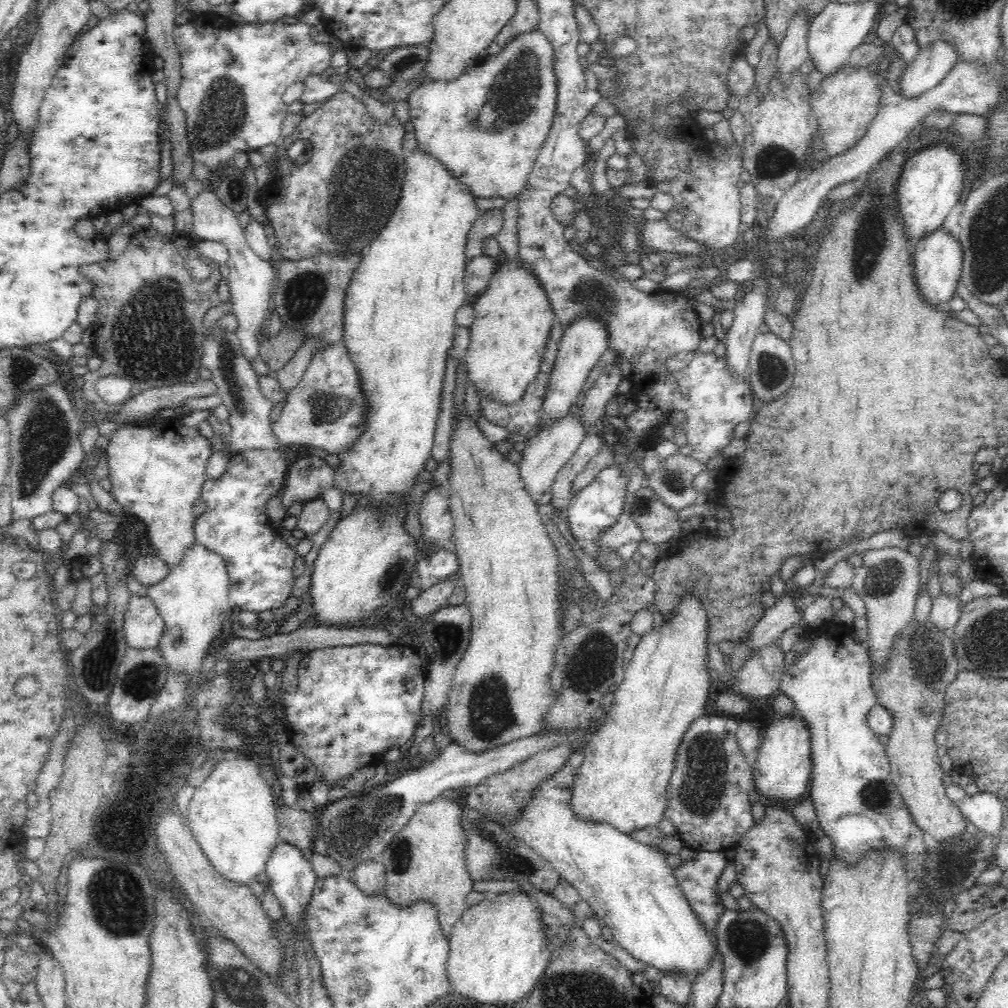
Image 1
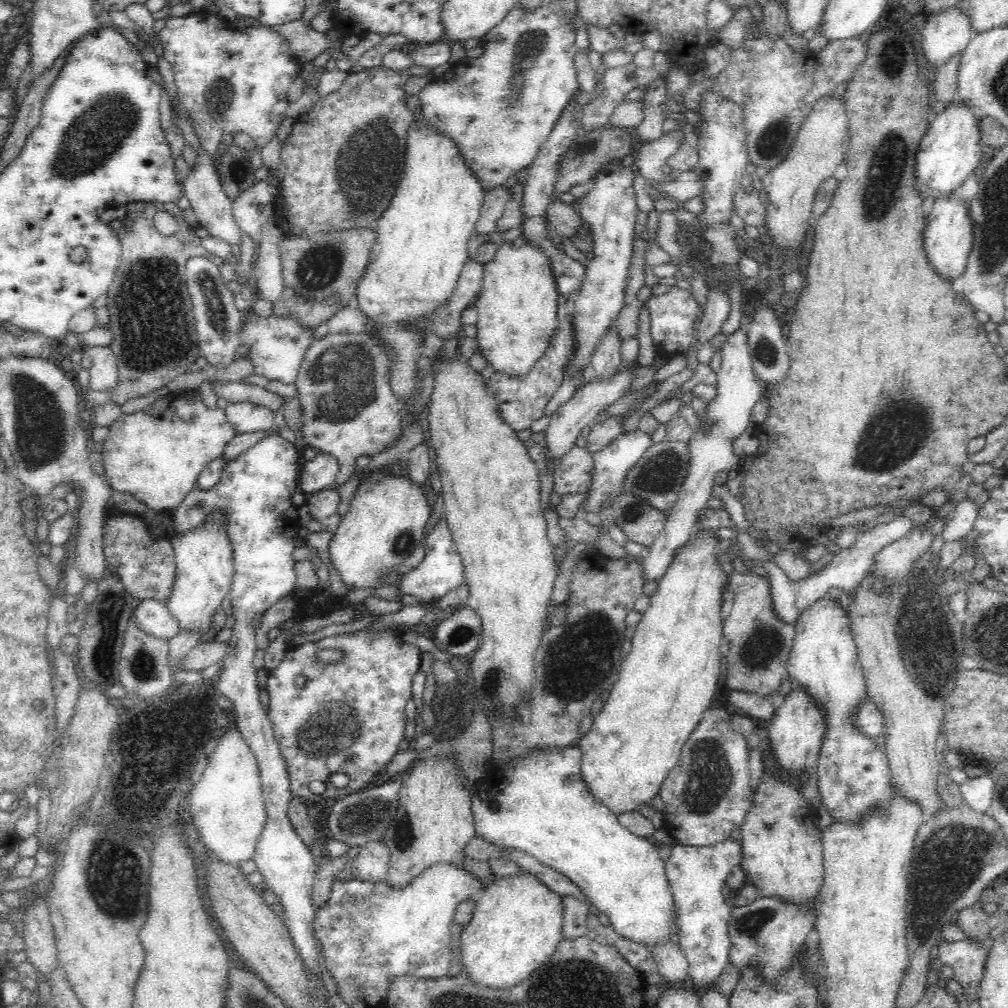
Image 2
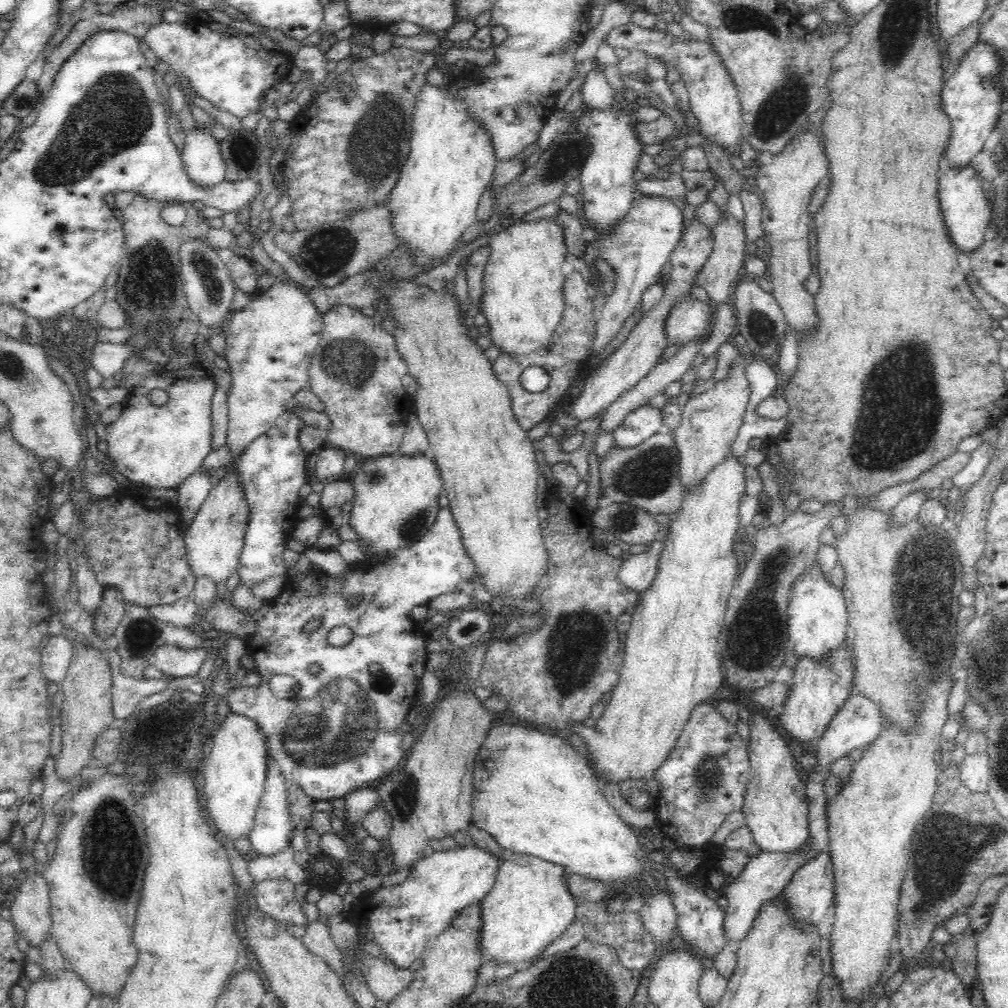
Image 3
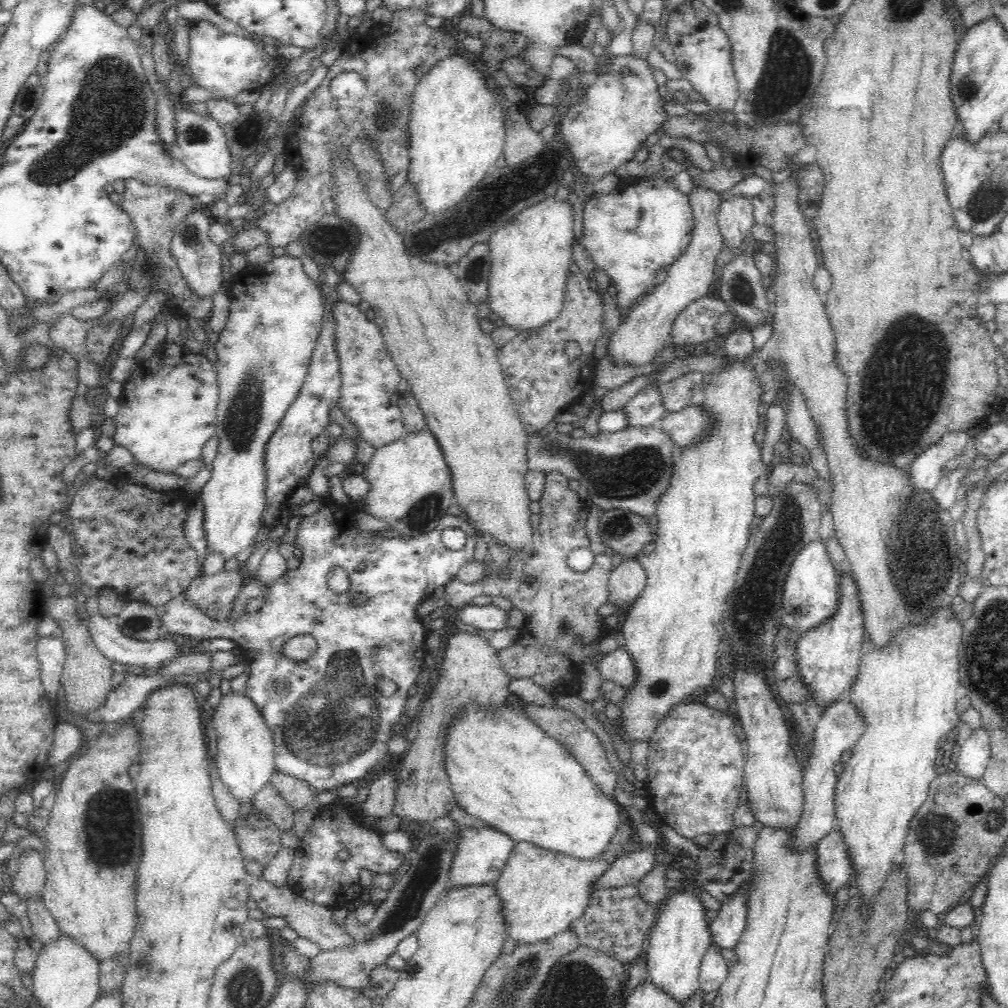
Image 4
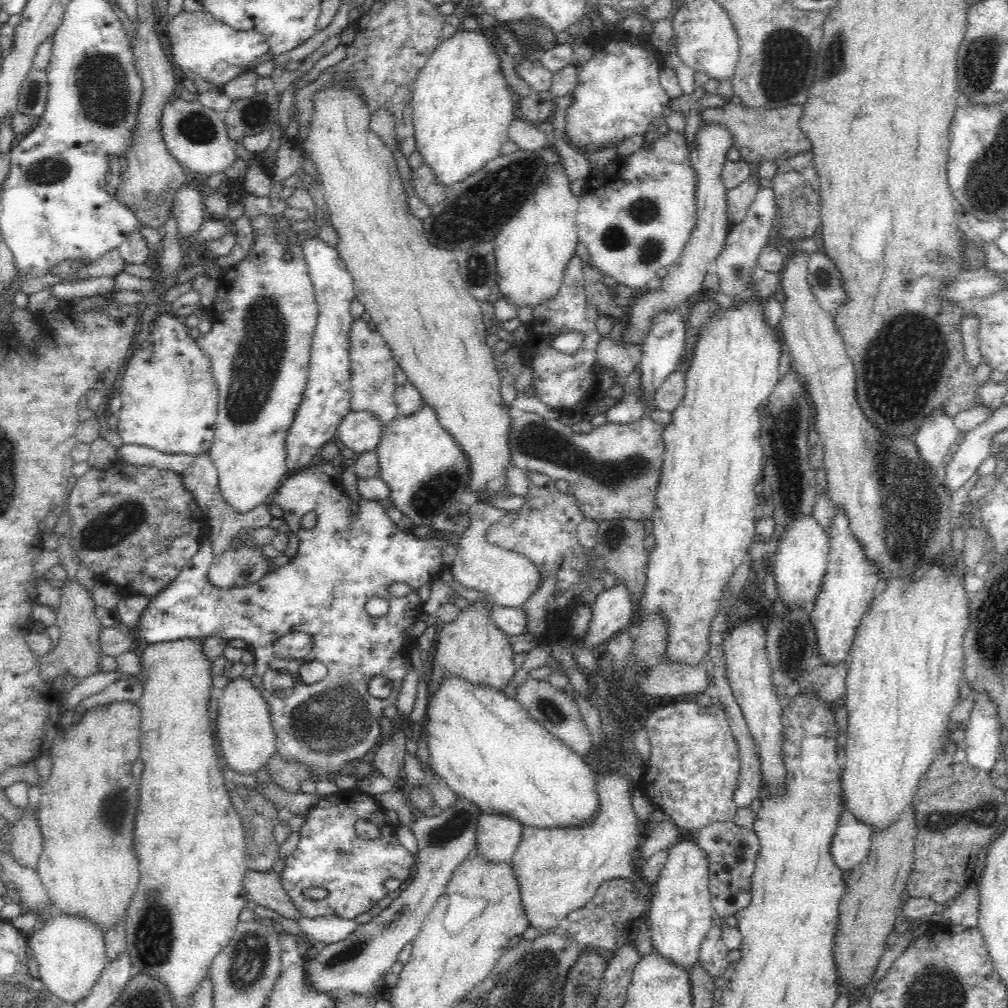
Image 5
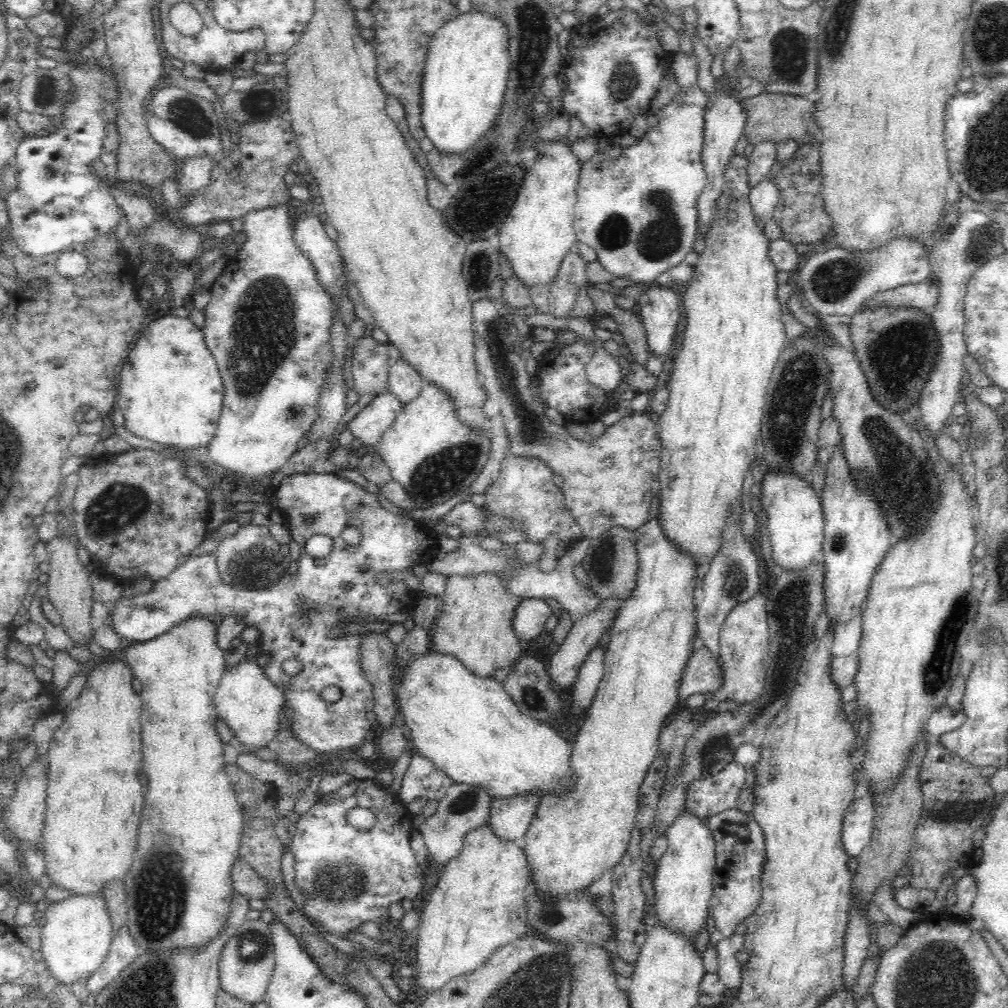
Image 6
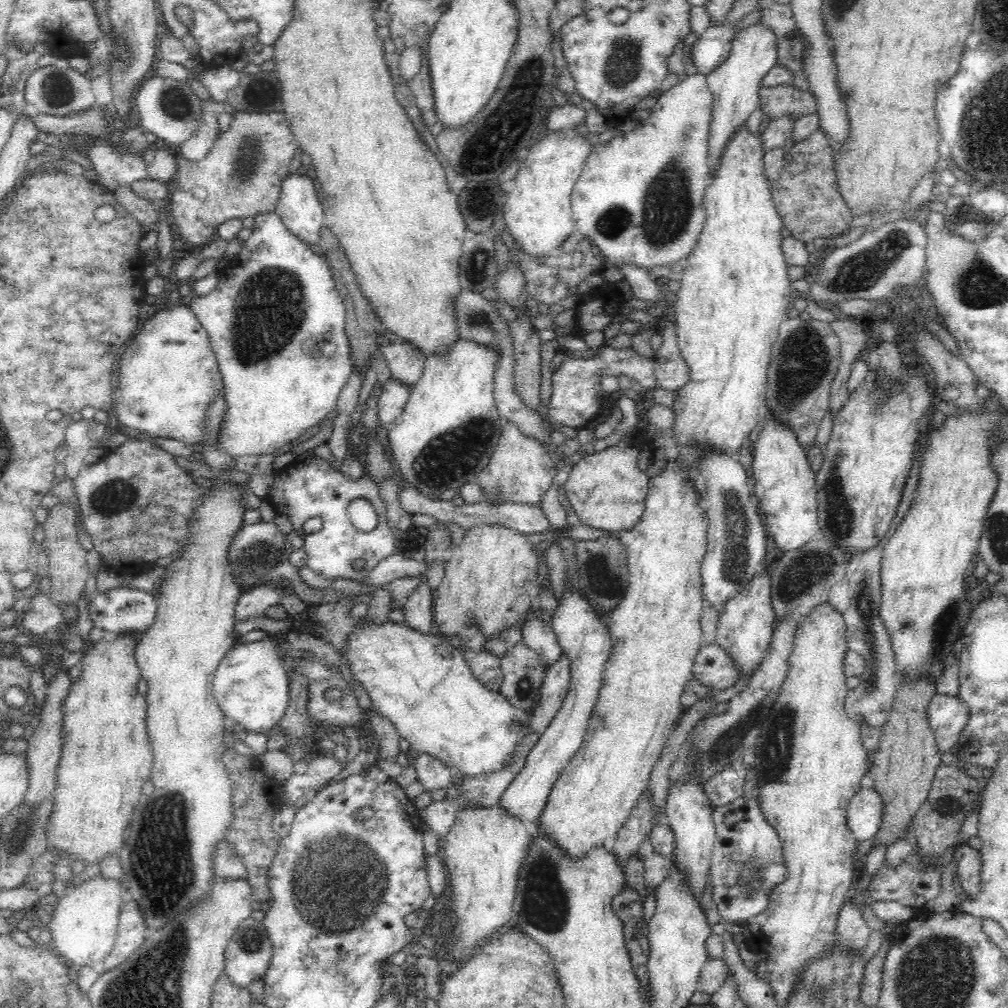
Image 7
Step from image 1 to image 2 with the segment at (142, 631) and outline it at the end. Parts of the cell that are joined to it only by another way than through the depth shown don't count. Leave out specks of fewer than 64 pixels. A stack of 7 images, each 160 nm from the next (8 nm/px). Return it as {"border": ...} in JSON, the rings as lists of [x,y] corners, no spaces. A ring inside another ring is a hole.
{"border":[[[155,599],[139,601],[133,608],[136,625],[150,635],[160,639],[171,639],[178,634],[178,621],[170,615],[164,602]]]}

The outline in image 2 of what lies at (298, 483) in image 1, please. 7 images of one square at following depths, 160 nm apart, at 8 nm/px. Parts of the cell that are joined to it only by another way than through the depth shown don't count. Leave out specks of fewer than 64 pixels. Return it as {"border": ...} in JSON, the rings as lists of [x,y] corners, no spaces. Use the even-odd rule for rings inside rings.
{"border":[[[318,452],[310,461],[306,461],[299,471],[299,486],[305,496],[322,490],[335,488],[340,464],[330,454]]]}

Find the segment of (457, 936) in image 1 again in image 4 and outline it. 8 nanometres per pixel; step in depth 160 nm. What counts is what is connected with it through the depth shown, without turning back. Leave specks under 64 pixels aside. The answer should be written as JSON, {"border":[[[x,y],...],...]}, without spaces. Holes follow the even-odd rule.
{"border":[[[619,824],[607,851],[595,861],[586,861],[546,851],[530,842],[517,842],[500,872],[494,887],[500,899],[500,911],[507,927],[507,937],[518,945],[546,941],[570,929],[572,922],[580,918],[588,906],[592,884],[628,843],[633,831],[626,824]]]}

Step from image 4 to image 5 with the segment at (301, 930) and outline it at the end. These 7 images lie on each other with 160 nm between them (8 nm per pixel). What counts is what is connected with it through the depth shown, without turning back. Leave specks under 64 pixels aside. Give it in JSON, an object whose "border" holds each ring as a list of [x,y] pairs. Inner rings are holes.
{"border":[[[248,869],[243,878],[243,887],[248,900],[258,906],[264,906],[284,918],[295,921],[304,916],[288,896],[280,874],[274,869],[262,872]]]}

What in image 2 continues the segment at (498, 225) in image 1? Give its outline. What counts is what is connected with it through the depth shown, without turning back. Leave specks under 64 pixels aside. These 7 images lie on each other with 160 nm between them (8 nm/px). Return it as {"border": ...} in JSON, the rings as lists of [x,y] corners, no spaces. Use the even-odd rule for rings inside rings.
{"border":[[[500,185],[485,192],[481,213],[478,222],[475,224],[473,236],[484,238],[492,232],[497,232],[497,226],[506,203],[509,201],[506,185]]]}

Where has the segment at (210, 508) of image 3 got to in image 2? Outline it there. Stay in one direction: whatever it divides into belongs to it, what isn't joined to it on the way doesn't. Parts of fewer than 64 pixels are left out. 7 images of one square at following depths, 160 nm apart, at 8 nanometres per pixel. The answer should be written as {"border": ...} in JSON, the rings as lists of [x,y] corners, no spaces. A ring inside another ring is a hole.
{"border":[[[216,513],[202,528],[171,538],[176,563],[175,582],[164,604],[170,615],[178,621],[178,633],[184,631],[203,636],[210,629],[216,611],[227,604],[234,574],[234,559],[224,522],[223,514]]]}

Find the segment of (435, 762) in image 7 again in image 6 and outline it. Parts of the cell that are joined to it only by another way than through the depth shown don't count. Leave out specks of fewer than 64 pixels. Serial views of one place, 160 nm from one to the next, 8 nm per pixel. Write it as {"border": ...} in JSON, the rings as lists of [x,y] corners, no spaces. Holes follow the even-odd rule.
{"border":[[[412,751],[411,761],[402,777],[398,798],[405,804],[416,798],[439,800],[446,794],[452,779],[425,756]]]}

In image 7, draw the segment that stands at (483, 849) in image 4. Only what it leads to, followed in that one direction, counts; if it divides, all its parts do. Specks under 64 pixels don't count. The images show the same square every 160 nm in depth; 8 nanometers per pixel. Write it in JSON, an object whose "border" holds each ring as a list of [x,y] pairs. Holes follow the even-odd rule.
{"border":[[[569,583],[550,623],[561,649],[569,656],[571,679],[568,694],[564,697],[560,710],[554,714],[552,722],[548,724],[549,728],[530,749],[524,766],[518,770],[518,774],[514,776],[514,780],[504,790],[497,803],[504,811],[508,811],[508,815],[518,817],[522,823],[535,822],[542,814],[554,782],[584,741],[590,717],[598,700],[603,670],[613,646],[607,624],[600,621],[591,602],[572,592]]]}

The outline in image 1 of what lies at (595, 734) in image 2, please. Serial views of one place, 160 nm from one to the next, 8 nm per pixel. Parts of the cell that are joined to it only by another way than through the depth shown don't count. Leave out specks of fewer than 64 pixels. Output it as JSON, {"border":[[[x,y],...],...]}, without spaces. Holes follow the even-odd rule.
{"border":[[[688,594],[675,606],[675,615],[665,621],[662,628],[652,629],[641,638],[625,669],[624,680],[614,688],[614,700],[599,726],[600,730],[581,749],[585,759],[578,771],[570,800],[572,813],[578,819],[608,823],[620,833],[630,836],[634,831],[657,827],[664,819],[666,790],[674,770],[676,750],[688,726],[706,714],[704,710],[710,688],[706,628],[708,619],[704,607],[696,596]]]}

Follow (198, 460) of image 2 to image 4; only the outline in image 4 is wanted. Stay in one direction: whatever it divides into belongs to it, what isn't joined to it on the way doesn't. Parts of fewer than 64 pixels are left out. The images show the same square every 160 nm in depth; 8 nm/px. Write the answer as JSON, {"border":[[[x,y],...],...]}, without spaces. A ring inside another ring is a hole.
{"border":[[[178,343],[160,344],[153,356],[139,363],[134,374],[124,383],[115,416],[116,431],[111,437],[116,446],[124,446],[132,454],[135,464],[155,472],[176,474],[182,464],[201,458],[206,441],[215,434],[218,401],[217,372],[206,355],[190,351]]]}

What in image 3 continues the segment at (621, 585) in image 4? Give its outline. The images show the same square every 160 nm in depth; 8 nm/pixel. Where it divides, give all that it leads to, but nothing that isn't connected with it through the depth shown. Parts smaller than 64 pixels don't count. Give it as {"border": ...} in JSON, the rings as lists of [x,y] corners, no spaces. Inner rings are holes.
{"border":[[[654,539],[653,541],[644,544],[645,549],[639,554],[630,555],[630,557],[622,563],[620,570],[618,571],[618,580],[622,585],[638,592],[646,591],[654,582],[655,576],[658,572],[659,560],[661,552],[663,551],[665,541],[660,539]]]}

